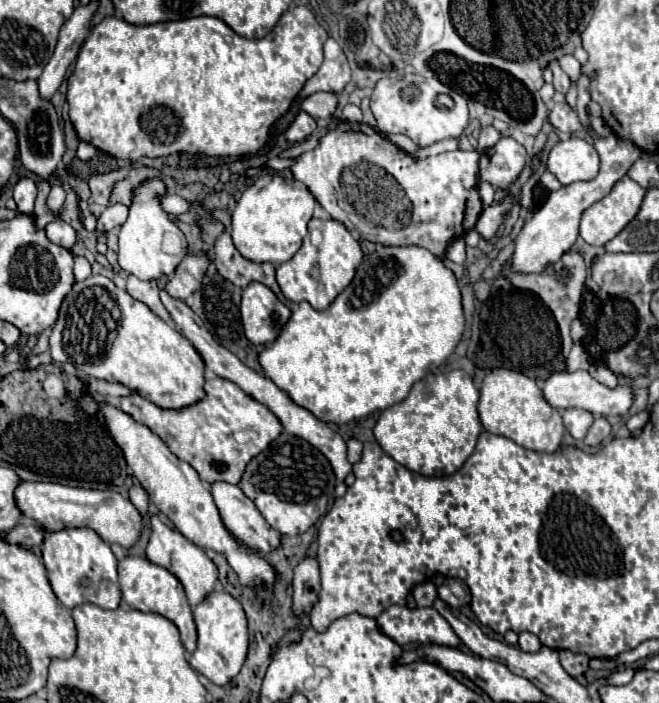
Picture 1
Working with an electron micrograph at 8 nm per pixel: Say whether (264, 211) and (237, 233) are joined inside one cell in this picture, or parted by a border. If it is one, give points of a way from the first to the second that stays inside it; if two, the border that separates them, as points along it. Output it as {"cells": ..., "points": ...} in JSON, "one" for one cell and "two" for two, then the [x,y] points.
{"cells":"one","points":[[249,223]]}

